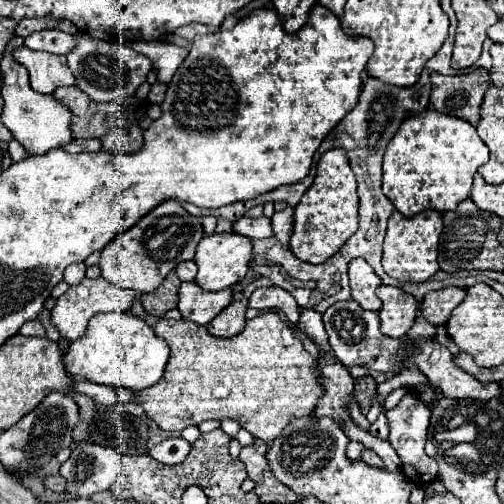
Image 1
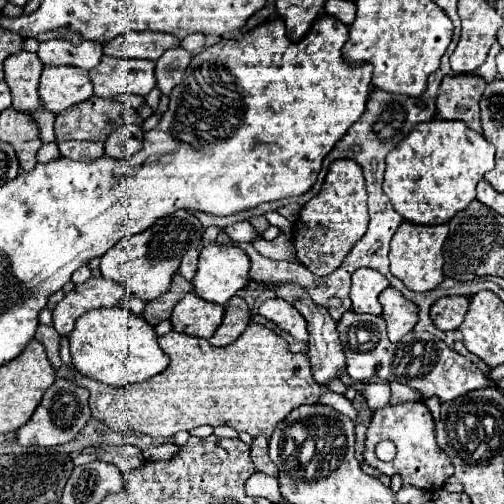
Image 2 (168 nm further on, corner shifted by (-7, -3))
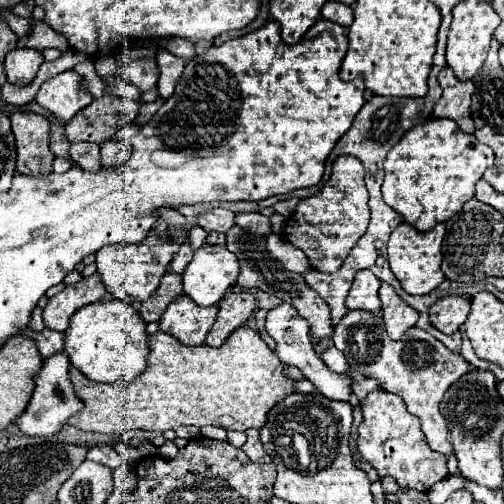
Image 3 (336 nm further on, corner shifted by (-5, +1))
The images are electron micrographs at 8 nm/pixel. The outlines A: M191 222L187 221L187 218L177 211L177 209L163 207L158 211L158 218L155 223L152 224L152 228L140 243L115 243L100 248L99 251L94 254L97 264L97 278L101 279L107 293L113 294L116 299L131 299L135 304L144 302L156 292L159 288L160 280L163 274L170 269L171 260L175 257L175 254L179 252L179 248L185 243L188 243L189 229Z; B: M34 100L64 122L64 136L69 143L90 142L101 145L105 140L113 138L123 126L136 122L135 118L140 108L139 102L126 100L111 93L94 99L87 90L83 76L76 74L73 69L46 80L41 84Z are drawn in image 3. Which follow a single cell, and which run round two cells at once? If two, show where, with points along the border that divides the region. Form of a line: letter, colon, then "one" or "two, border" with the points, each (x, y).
A: one
B: two, border (93, 98), (87, 105), (64, 122)

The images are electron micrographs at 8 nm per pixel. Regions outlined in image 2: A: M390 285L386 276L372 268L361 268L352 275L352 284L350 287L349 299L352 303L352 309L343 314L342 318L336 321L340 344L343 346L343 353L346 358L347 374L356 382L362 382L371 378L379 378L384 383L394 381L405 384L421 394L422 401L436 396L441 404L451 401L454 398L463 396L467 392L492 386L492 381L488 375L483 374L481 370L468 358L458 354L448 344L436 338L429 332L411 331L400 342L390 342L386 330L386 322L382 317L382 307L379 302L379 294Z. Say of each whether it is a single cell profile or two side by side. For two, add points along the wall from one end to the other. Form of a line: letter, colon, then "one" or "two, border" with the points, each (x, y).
A: two, border (351, 309), (357, 313), (381, 315)

